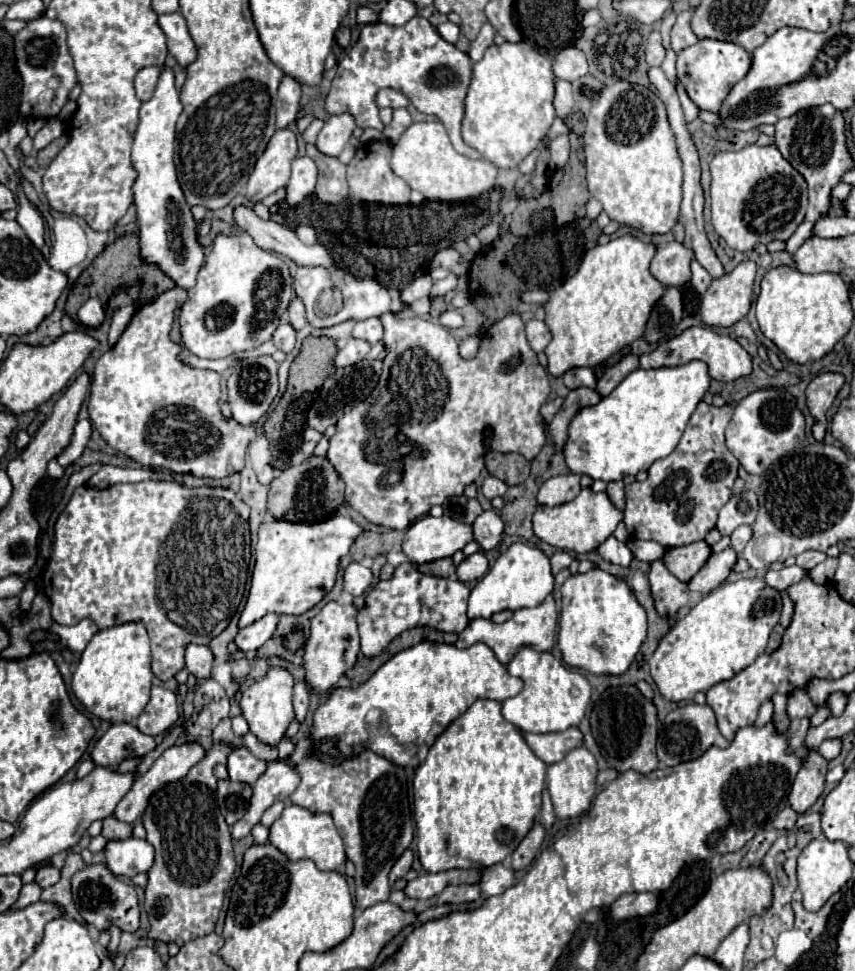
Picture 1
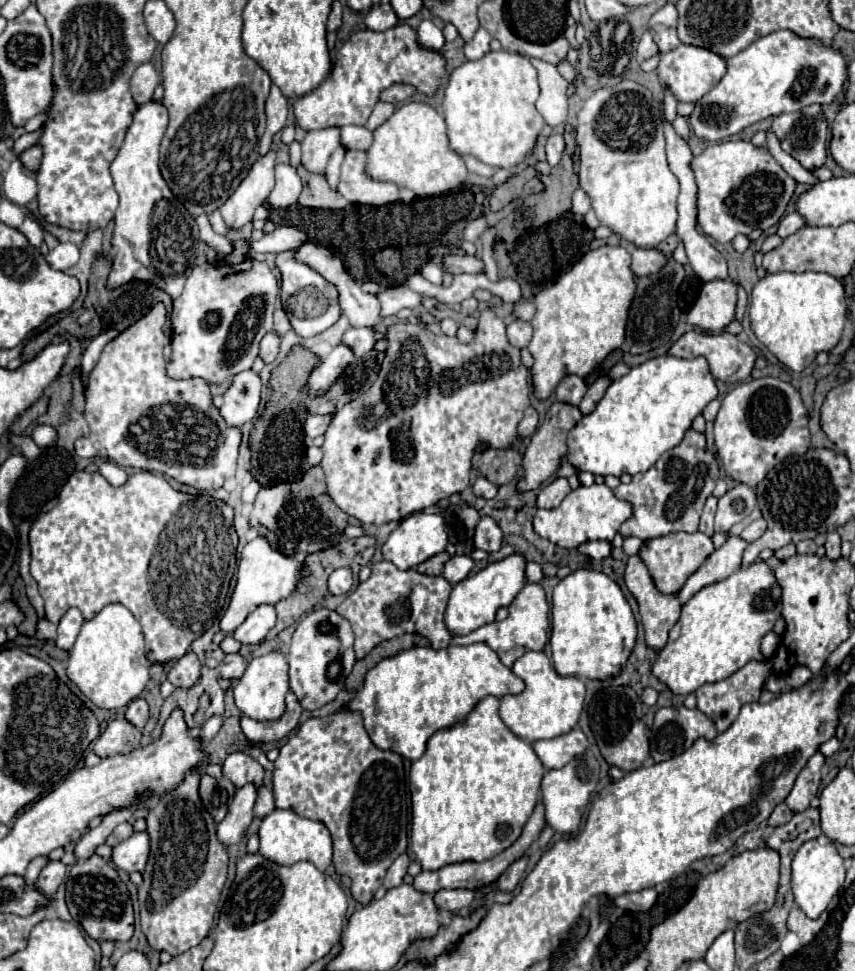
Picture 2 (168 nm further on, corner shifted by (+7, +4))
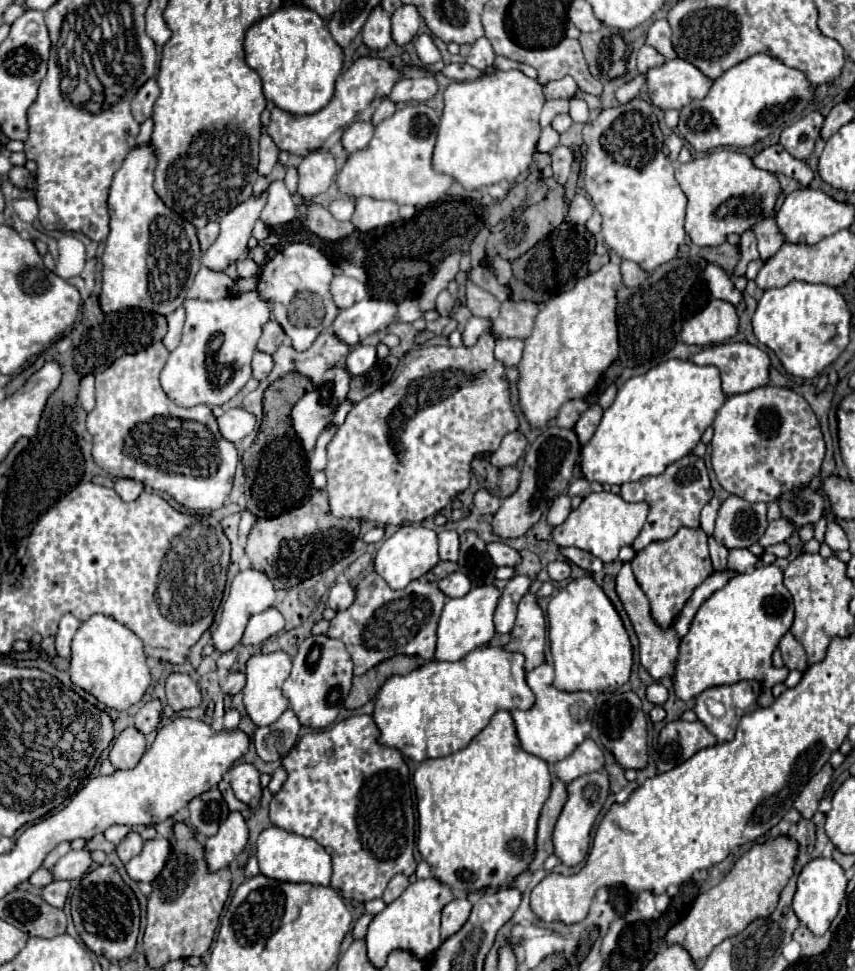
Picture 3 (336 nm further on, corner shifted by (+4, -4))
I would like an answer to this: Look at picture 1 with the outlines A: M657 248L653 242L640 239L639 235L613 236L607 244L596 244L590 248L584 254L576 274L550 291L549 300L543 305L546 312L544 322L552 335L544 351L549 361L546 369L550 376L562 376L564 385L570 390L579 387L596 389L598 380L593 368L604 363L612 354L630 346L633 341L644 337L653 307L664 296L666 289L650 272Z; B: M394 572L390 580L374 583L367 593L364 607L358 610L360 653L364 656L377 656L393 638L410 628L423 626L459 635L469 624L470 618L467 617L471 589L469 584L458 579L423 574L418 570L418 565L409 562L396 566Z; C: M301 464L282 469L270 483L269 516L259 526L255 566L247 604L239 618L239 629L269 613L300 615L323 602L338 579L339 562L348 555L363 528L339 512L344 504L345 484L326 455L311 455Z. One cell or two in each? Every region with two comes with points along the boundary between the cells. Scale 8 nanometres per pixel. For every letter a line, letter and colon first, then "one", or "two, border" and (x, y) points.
A: two, border (592, 369), (587, 366), (571, 367), (561, 375)
B: one
C: two, border (338, 509), (334, 509), (323, 519), (319, 520), (290, 520), (269, 516)

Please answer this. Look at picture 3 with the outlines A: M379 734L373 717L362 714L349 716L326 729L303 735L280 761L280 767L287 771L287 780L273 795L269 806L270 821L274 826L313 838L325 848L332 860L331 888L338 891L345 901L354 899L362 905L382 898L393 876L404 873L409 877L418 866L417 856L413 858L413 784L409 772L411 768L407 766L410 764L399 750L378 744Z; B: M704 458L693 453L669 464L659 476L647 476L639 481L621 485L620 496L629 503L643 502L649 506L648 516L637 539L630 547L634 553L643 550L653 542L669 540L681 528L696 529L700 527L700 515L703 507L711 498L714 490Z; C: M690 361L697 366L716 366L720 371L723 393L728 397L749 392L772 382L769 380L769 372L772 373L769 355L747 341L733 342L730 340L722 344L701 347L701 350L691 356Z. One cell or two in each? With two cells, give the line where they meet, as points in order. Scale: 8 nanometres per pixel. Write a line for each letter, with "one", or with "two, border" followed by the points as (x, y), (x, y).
A: one
B: one
C: one

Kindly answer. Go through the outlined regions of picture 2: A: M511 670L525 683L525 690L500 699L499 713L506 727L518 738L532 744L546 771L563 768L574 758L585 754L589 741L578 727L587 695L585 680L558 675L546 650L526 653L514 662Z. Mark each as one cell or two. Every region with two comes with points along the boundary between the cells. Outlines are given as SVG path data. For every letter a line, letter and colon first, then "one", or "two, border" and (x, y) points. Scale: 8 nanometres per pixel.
A: two, border (577, 727), (550, 739), (540, 739), (532, 744)

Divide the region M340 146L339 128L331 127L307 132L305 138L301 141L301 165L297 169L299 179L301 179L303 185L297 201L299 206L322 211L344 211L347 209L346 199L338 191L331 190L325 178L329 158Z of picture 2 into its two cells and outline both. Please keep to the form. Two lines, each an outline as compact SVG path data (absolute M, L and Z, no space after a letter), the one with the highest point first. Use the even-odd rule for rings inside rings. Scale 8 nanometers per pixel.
M339 128L307 132L301 141L301 165L312 174L325 174L329 158L340 146Z
M303 165L297 169L303 188L297 204L304 208L322 211L344 211L348 203L338 191L333 191L328 185L325 174L307 172Z

